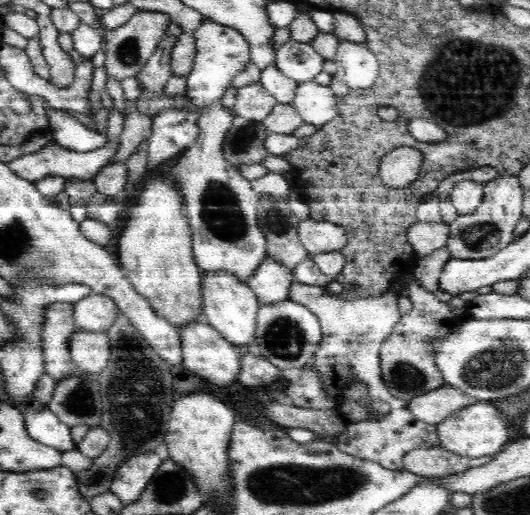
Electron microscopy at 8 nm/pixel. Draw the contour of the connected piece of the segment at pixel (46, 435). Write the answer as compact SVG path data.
M48 407L42 410L30 408L30 410L24 410L23 415L26 430L33 440L52 446L61 453L78 450L78 445L71 435L71 428L58 419Z

